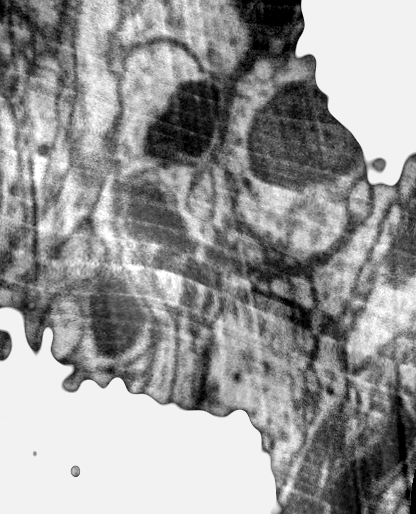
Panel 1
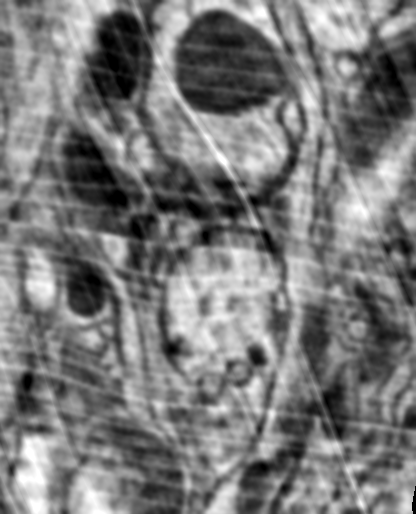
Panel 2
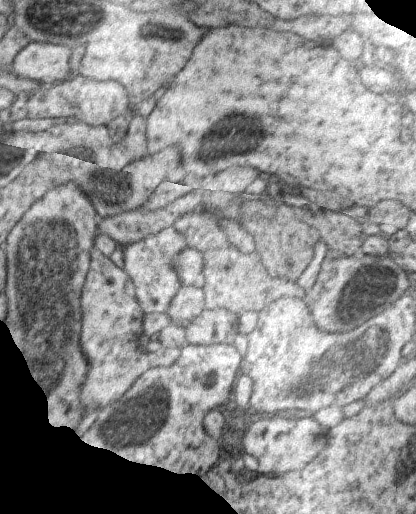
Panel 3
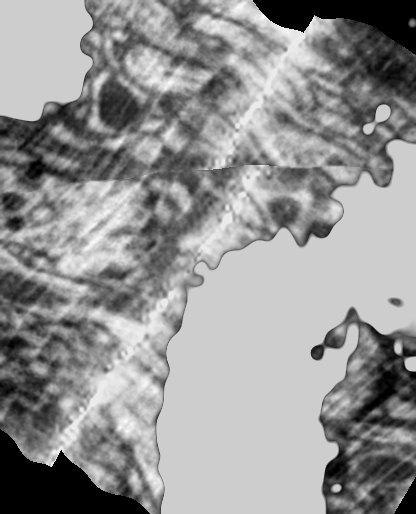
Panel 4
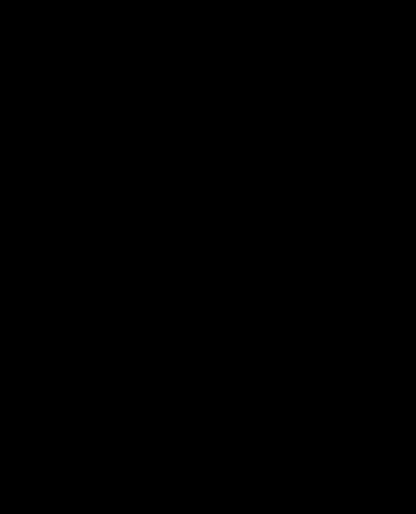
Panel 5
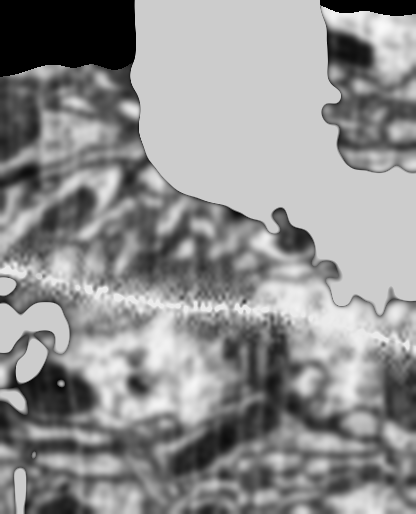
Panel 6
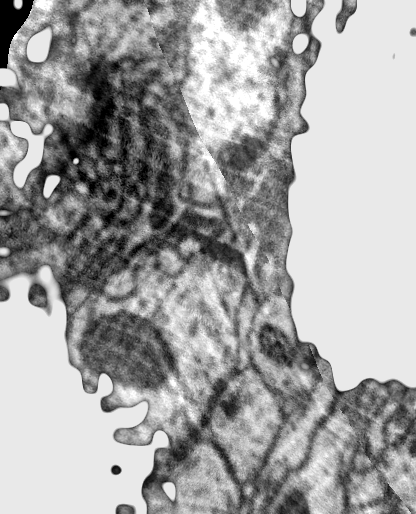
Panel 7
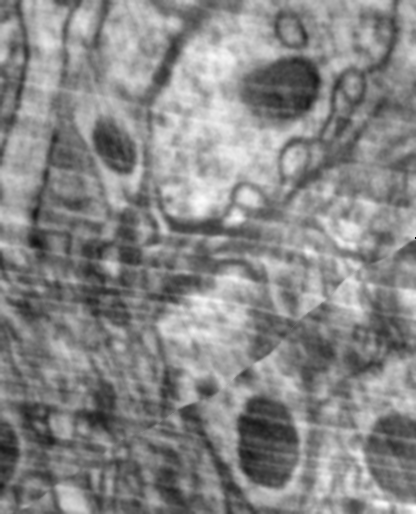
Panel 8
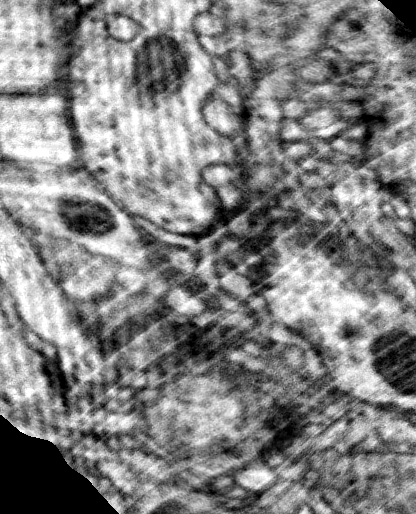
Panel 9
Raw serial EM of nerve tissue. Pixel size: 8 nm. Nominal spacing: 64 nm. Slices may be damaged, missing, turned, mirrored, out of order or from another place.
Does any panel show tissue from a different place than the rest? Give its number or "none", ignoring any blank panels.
3

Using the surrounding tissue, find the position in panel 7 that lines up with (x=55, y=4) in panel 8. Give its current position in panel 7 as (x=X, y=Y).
(x=310, y=485)

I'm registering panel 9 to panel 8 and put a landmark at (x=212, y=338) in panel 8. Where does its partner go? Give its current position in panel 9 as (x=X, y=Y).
(x=319, y=292)

